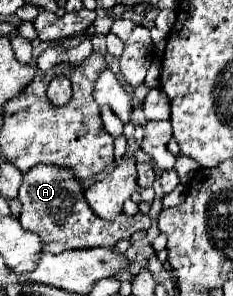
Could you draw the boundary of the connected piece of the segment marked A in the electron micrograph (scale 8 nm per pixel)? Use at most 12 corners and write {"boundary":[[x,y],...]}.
{"boundary":[[72,171],[24,175],[20,223],[44,251],[114,247],[148,215],[102,221]]}

